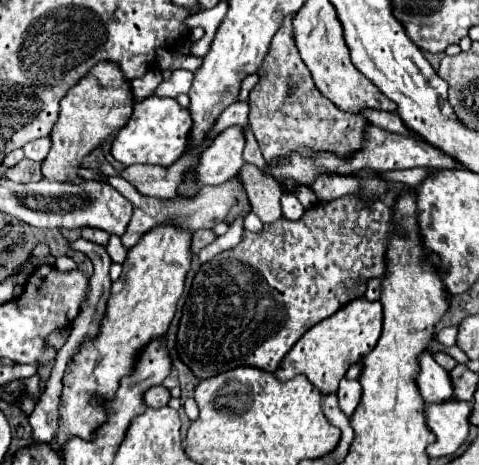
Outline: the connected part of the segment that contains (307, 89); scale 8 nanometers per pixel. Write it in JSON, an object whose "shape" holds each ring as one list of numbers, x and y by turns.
{"shape":[[285,16,285,24,281,24,273,36,269,52,257,74,259,84,249,94,249,126,267,164,269,160,289,156,289,152,301,152,301,156,309,156,309,152,333,152,343,160,349,160,363,148,363,134,369,124,367,118,337,110,315,88,309,70,293,44,293,16]]}

